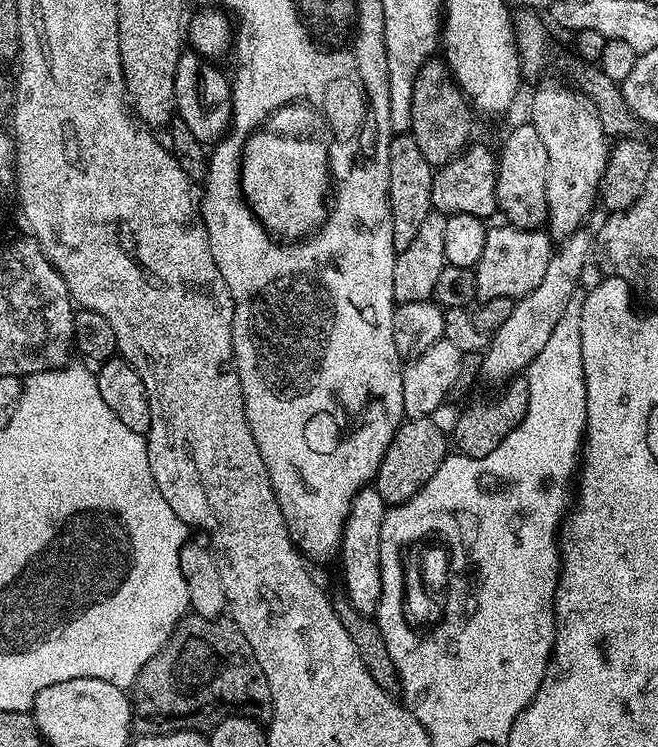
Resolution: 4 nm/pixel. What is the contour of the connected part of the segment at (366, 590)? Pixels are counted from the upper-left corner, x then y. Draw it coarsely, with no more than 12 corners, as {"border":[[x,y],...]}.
{"border":[[375,486],[352,500],[340,539],[343,595],[382,601],[380,543],[389,505]]}

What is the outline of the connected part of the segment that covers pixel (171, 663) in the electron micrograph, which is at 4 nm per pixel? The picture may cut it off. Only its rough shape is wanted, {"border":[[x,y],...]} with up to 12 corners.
{"border":[[185,615],[134,708],[211,730],[267,721],[272,695],[231,618]]}

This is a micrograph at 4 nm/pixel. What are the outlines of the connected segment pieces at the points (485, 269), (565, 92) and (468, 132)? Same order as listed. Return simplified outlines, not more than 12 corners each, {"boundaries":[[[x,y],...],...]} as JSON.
{"boundaries":[[[489,227],[477,297],[519,298],[542,282],[547,231]],[[564,84],[532,96],[546,145],[546,228],[581,231],[610,151],[595,107]],[[440,58],[414,78],[410,134],[433,166],[468,147],[473,109]]]}

